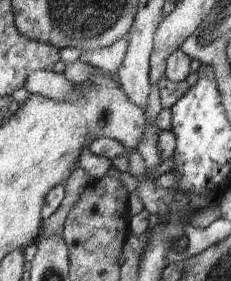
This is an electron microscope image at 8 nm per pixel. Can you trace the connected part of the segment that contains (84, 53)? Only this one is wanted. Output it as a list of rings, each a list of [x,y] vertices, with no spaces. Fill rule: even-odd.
[[[120,39],[112,46],[94,48],[94,50],[81,50],[79,60],[113,76],[122,66],[126,48],[128,48],[128,40]]]

